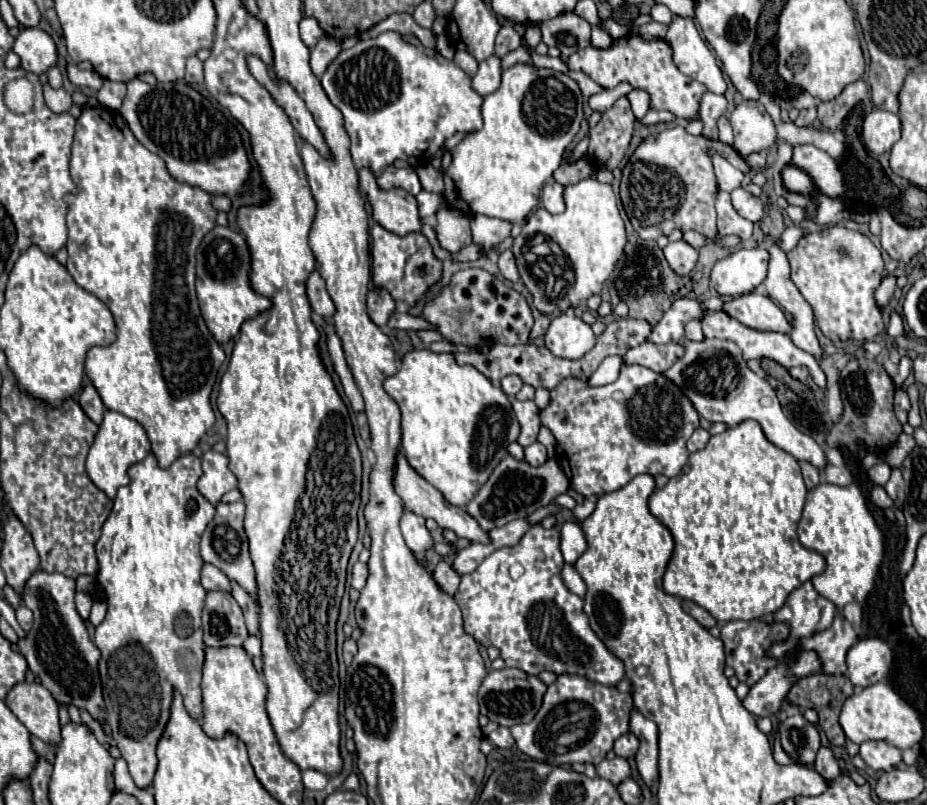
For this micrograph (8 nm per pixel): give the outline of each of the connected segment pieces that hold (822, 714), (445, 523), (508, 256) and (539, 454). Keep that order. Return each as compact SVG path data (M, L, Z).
M814 674L812 678L802 678L788 692L788 702L798 704L802 708L814 708L820 718L820 728L830 740L830 746L844 746L846 738L838 724L840 706L848 696L854 694L854 684L846 676L830 676L830 674Z
M402 452L398 454L396 460L396 478L394 478L394 486L396 492L400 494L400 498L404 500L406 510L422 516L422 518L434 518L438 522L440 528L452 530L456 532L460 538L466 538L470 542L480 542L480 544L490 544L490 534L486 530L480 528L480 524L460 506L452 506L432 484L428 484L424 478L420 478L420 474L416 474L416 470L412 470L412 466L408 466L406 458L402 456Z
M504 250L504 252L498 256L498 268L500 268L500 274L502 274L506 280L518 282L518 270L516 270L516 262L514 262L512 250Z
M534 442L524 448L524 458L526 458L526 462L532 462L532 466L540 466L548 460L546 448L540 442Z

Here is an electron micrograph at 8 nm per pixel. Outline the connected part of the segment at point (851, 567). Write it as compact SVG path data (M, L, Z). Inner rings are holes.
M822 482L816 490L810 490L798 524L798 538L804 548L818 552L826 560L826 570L812 578L820 596L830 600L838 610L842 610L848 602L866 600L884 556L884 542L882 532L868 512L866 500L856 484L836 486Z

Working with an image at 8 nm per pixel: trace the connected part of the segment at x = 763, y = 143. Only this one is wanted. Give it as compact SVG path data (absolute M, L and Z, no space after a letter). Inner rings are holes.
M740 102L730 116L730 126L734 130L734 148L744 158L776 144L776 126L760 102Z

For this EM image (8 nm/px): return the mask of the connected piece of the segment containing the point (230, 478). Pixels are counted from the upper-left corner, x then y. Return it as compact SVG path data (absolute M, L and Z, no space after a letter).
M208 450L202 456L202 478L198 480L200 494L210 502L218 504L220 498L236 488L236 476L228 468L226 454L218 454L214 450Z

